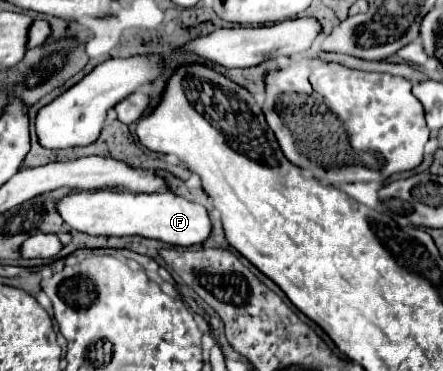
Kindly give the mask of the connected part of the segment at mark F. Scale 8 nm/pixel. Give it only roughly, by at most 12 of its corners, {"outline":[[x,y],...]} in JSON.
{"outline":[[86,190],[60,202],[86,234],[194,246],[204,206],[172,192]]}

